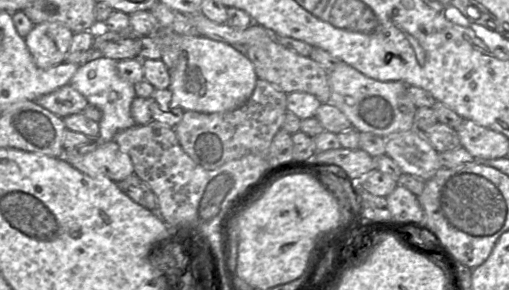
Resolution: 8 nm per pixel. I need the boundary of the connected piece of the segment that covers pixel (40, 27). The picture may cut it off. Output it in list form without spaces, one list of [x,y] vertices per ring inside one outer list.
[[[43,22],[33,26],[25,43],[37,67],[48,69],[65,61],[73,34],[61,23]]]

